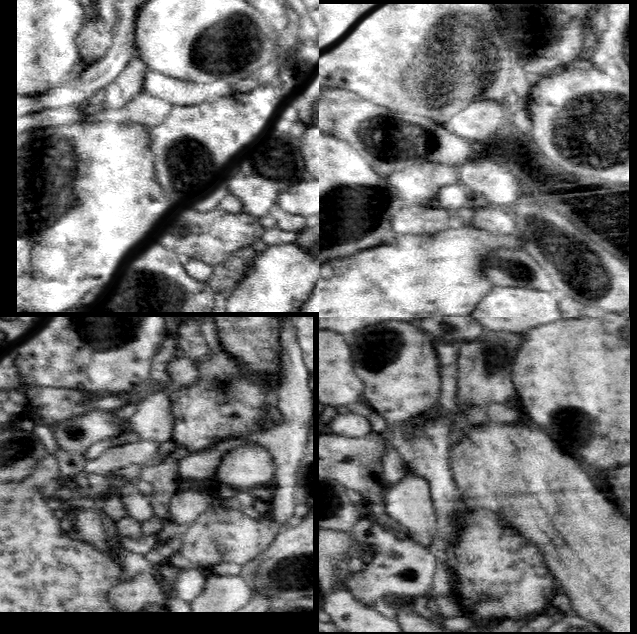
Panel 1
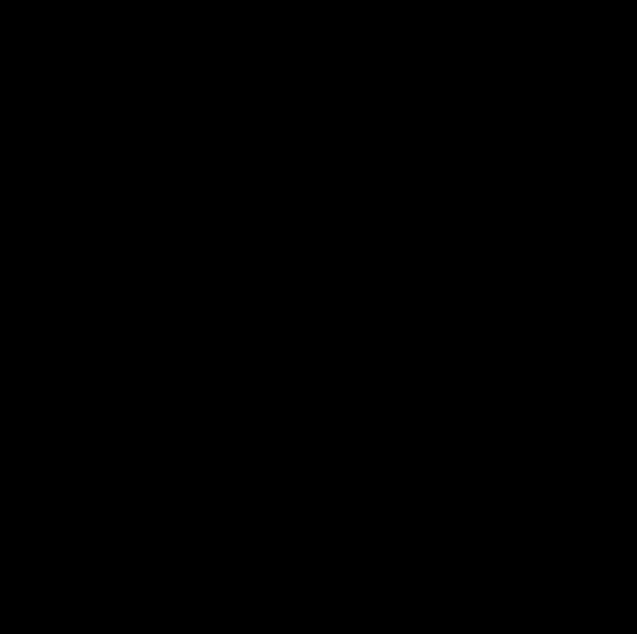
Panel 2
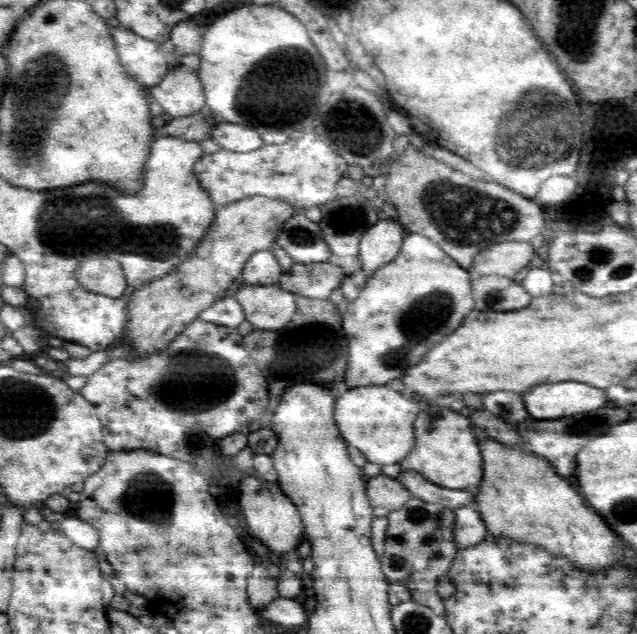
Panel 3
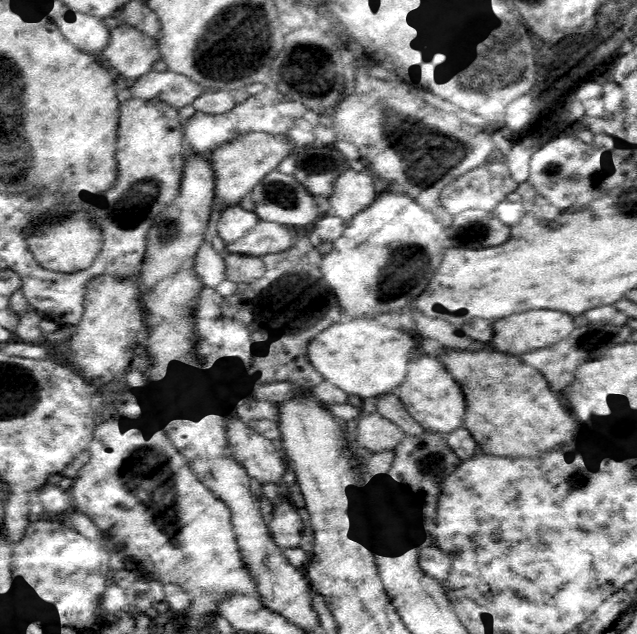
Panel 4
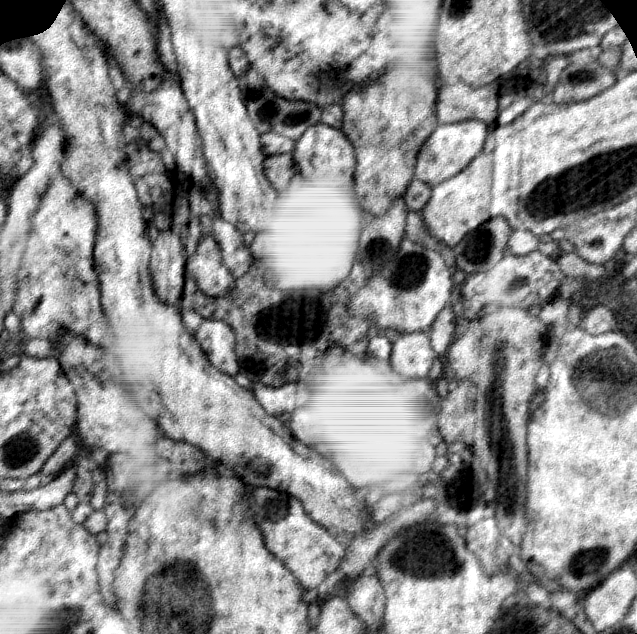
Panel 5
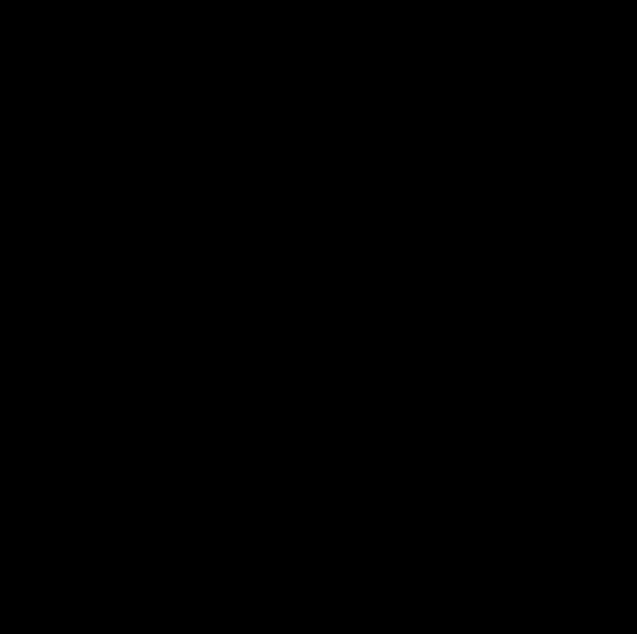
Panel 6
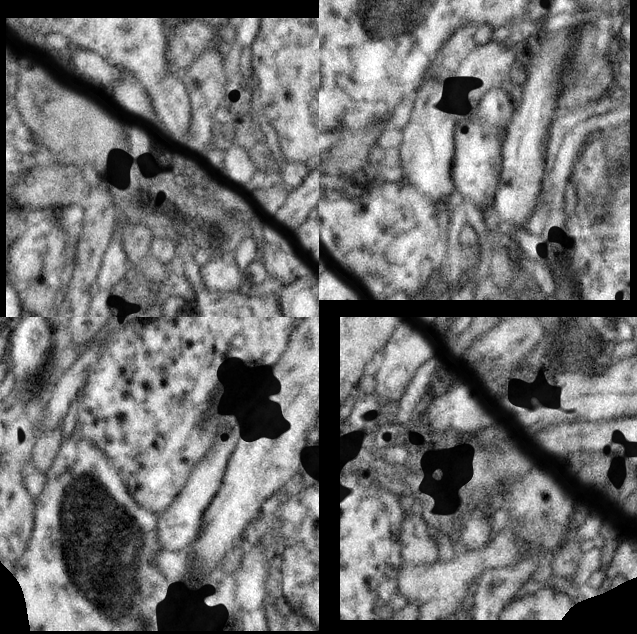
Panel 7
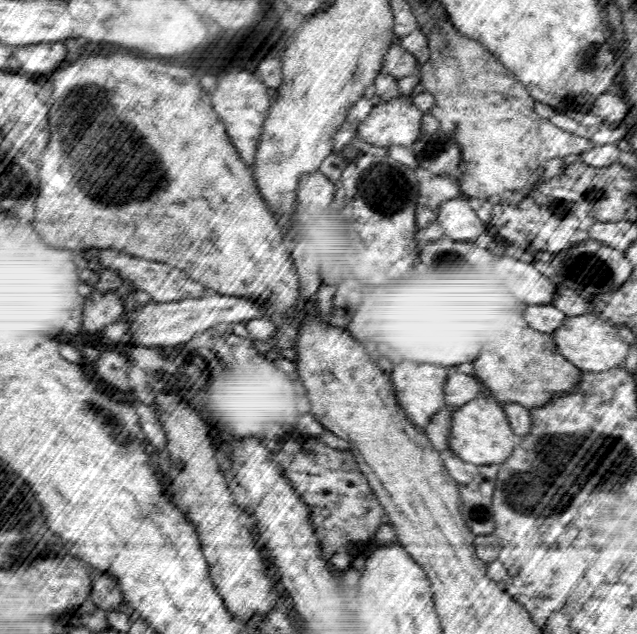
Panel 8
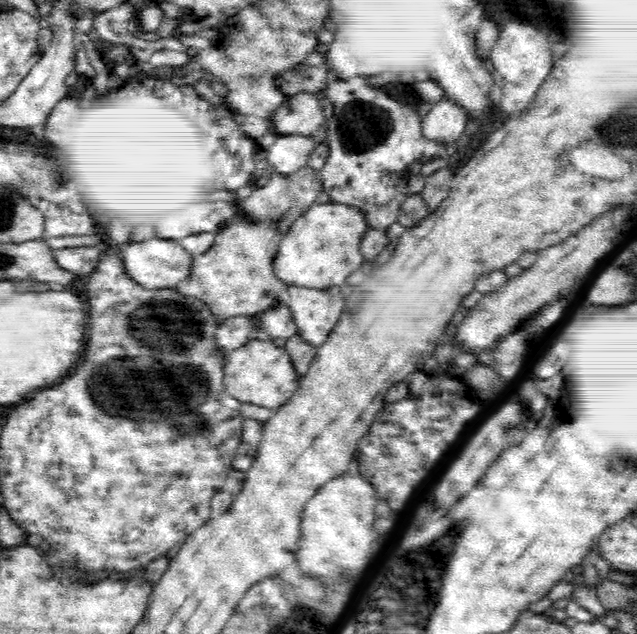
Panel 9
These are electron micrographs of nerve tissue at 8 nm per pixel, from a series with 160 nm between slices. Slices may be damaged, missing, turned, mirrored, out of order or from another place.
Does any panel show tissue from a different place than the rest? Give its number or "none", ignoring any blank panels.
7

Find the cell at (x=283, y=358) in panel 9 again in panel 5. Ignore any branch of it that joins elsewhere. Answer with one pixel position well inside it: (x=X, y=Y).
(x=325, y=157)

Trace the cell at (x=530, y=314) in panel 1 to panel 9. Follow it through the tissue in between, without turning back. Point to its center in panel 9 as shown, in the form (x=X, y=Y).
(x=162, y=263)

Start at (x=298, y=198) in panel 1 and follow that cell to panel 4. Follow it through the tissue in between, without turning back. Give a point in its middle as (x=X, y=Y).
(x=266, y=238)

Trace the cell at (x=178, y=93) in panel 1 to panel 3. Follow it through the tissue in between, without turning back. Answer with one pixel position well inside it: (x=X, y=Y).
(x=233, y=137)

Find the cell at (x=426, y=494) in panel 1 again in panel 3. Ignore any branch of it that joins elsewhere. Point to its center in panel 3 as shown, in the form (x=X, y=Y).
(x=471, y=527)

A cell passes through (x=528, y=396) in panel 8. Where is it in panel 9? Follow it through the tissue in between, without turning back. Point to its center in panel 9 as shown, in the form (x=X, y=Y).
(x=236, y=278)

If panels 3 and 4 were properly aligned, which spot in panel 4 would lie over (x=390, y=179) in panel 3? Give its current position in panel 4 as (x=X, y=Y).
(x=351, y=132)

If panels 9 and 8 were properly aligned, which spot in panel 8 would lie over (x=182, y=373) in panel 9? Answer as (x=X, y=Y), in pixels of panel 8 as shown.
(x=551, y=440)

